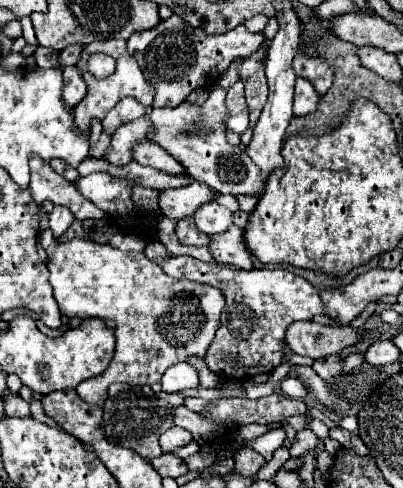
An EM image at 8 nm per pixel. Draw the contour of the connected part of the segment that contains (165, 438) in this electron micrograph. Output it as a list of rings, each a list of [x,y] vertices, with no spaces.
[[[174,425],[171,430],[163,432],[163,436],[159,438],[159,444],[163,448],[163,452],[171,452],[173,448],[179,448],[179,446],[186,446],[193,440],[190,432]]]

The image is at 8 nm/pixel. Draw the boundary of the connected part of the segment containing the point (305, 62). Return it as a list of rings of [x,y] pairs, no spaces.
[[[297,54],[295,60],[293,60],[293,70],[299,78],[309,80],[315,86],[317,94],[321,94],[321,96],[333,84],[333,70],[321,58],[311,58],[311,56],[305,56],[305,54]]]

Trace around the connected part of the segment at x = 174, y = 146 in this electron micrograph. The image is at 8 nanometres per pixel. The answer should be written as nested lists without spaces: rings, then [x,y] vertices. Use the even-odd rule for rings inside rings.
[[[217,86],[209,94],[209,100],[201,106],[191,106],[187,102],[181,102],[177,108],[153,108],[149,116],[155,126],[153,142],[157,142],[161,148],[173,154],[185,166],[189,176],[211,186],[219,194],[249,194],[259,198],[265,188],[265,180],[261,180],[261,170],[253,164],[253,160],[249,160],[249,156],[241,148],[231,146],[225,140],[225,130],[223,130],[225,94],[227,90]],[[193,120],[201,120],[205,126],[189,134],[189,124]]]

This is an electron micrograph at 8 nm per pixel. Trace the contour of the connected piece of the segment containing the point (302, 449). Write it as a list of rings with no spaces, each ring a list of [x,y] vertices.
[[[309,428],[297,432],[297,436],[295,436],[295,440],[293,440],[293,458],[299,458],[299,456],[303,456],[305,452],[315,450],[317,444],[319,444],[319,438],[317,438]]]

